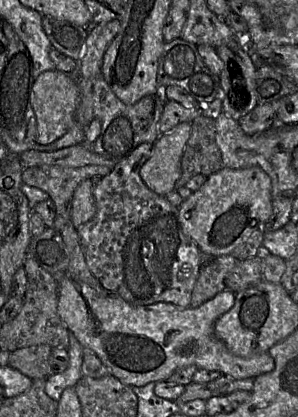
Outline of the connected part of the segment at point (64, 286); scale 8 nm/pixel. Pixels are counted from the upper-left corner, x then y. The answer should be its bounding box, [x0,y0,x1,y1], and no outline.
[57,275,274,387]

